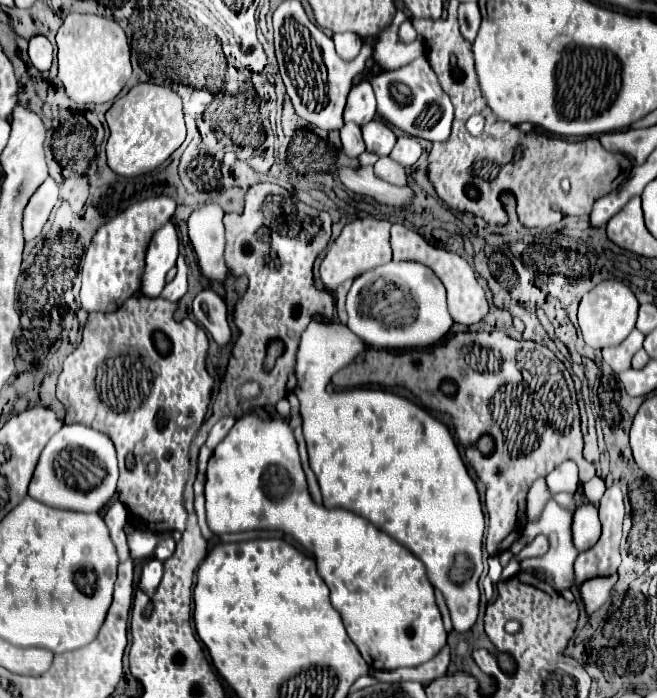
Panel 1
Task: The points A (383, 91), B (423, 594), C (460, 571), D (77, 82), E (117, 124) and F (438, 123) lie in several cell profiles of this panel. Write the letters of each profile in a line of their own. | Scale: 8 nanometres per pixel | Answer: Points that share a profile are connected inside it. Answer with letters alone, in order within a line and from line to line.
A F
B
C
D
E

